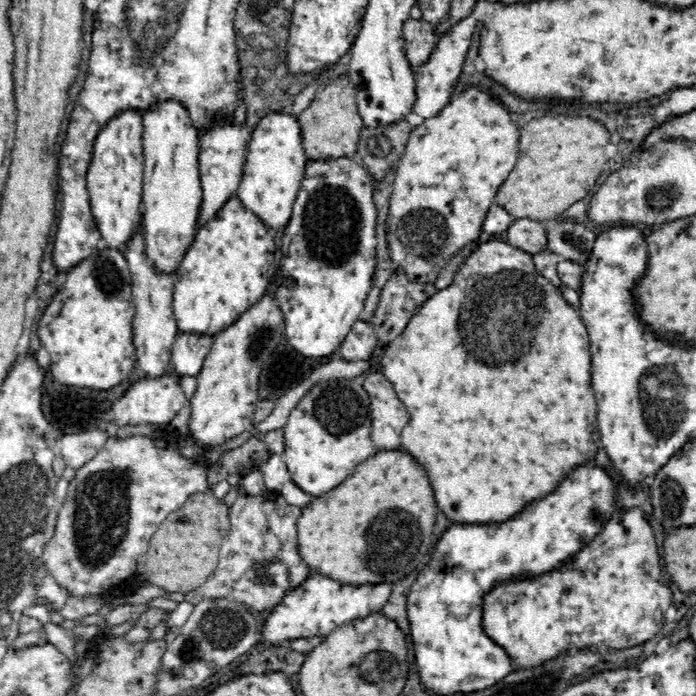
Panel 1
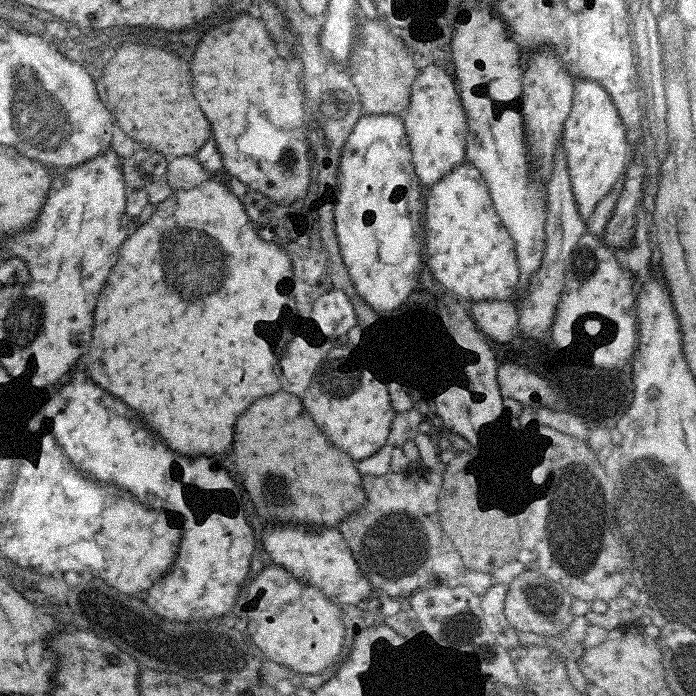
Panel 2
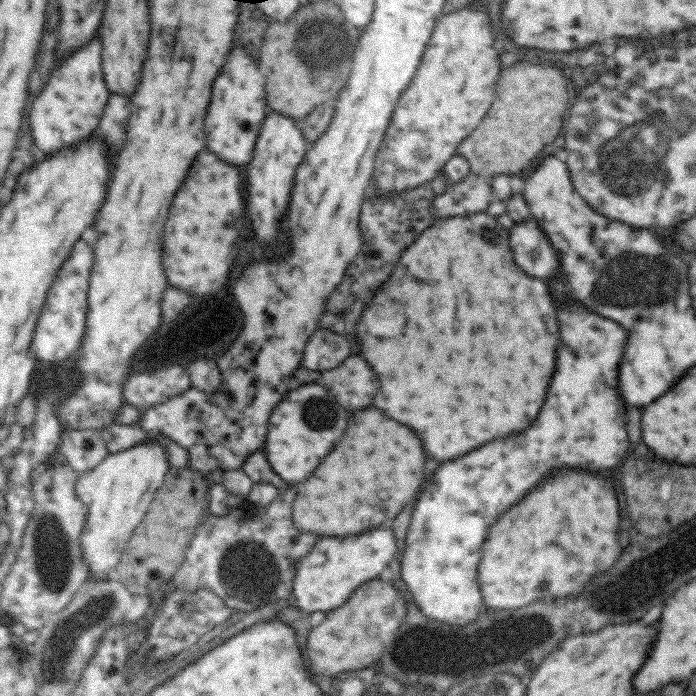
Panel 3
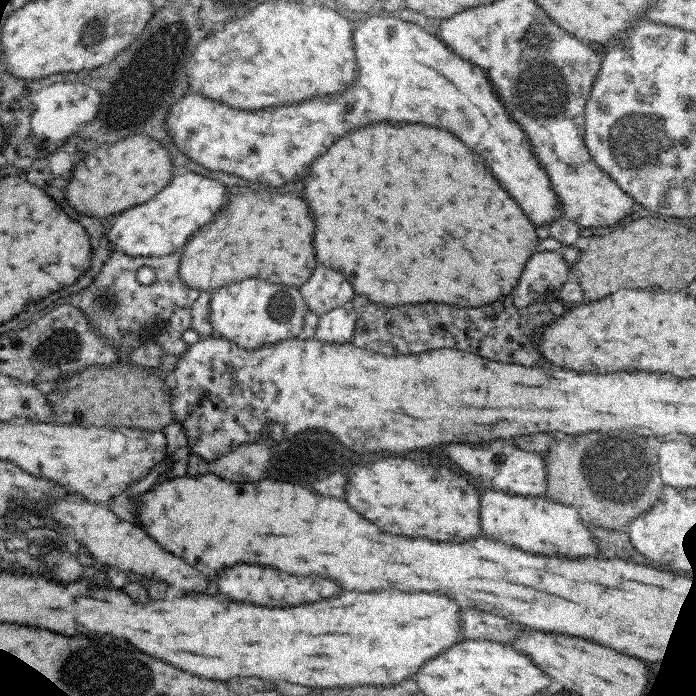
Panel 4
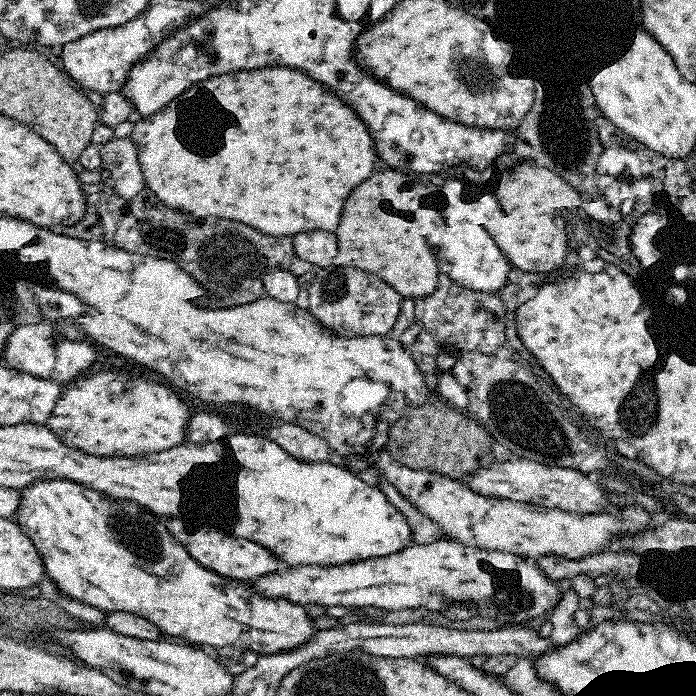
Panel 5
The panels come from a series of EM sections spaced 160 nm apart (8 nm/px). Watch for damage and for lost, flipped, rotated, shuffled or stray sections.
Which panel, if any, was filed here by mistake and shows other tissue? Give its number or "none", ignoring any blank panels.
none

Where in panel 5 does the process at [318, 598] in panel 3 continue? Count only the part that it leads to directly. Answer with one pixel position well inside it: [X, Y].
[463, 249]

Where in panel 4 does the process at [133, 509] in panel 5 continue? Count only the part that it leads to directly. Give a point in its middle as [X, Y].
[379, 638]

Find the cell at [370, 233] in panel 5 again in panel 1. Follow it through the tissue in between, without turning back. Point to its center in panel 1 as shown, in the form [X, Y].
[373, 529]

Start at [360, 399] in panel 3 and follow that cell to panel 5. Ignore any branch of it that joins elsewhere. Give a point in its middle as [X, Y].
[318, 248]

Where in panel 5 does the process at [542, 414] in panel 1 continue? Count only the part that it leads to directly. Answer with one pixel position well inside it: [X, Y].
[269, 147]

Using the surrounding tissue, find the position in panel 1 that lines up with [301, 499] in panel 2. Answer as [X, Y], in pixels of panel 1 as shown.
[367, 537]

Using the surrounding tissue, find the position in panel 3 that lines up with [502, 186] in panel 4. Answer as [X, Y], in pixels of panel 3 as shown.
[524, 265]

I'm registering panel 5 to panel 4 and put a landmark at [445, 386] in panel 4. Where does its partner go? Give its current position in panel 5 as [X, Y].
[179, 293]

